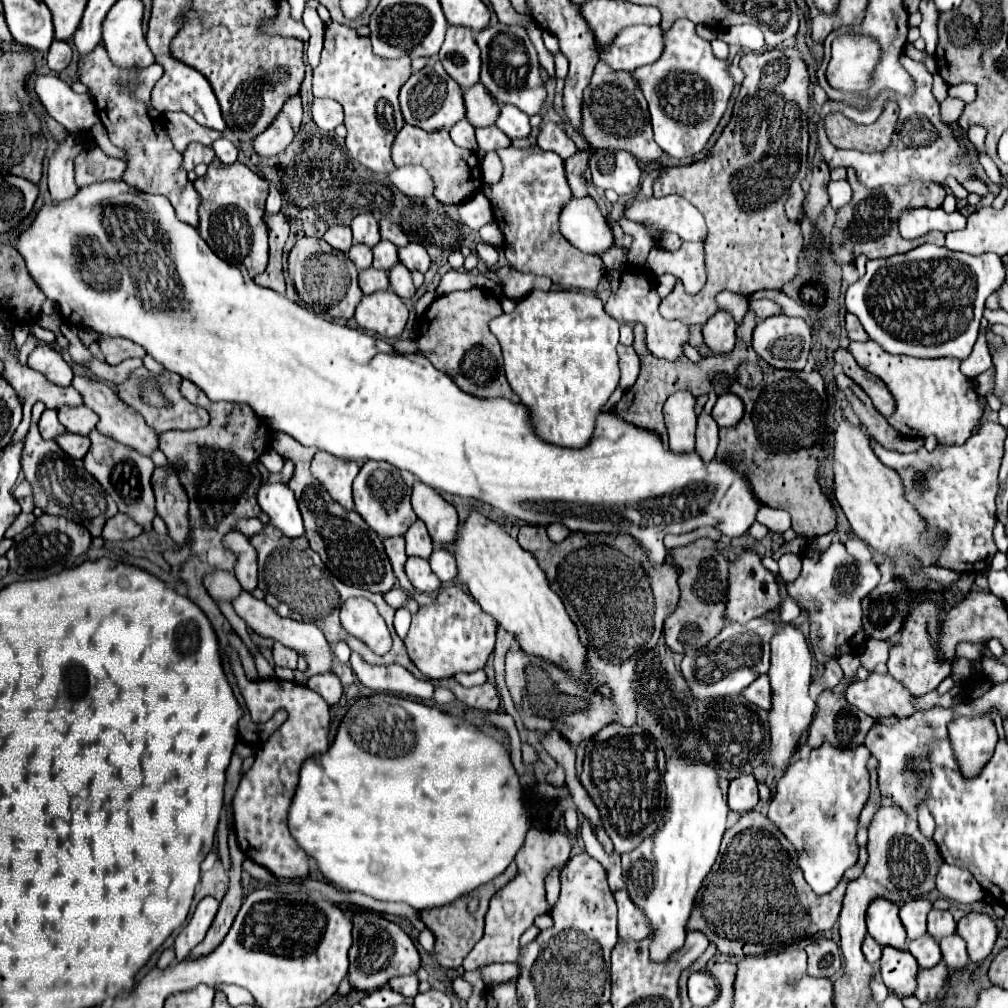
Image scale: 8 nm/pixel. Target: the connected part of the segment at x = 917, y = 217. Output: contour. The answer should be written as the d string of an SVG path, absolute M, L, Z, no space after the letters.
M917 208L905 212L899 220L899 232L903 238L919 238L931 230L951 232L961 228L965 228L965 216L959 210L947 214L943 208Z

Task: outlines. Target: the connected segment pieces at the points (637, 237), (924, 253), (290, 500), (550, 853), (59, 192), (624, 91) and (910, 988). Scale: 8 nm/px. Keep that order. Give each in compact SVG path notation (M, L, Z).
M621 218L621 228L625 230L625 234L633 236L633 242L631 242L629 254L627 254L629 264L643 266L649 250L653 248L653 238L647 236L647 232L645 232L645 228L641 228L641 224L633 224L627 218Z
M923 244L913 252L891 258L869 260L863 278L853 282L845 294L845 306L855 314L873 342L891 354L909 354L917 358L969 358L979 334L979 322L985 310L985 300L1005 282L1005 266L993 254L961 254L935 244Z
M281 482L263 484L259 488L257 500L261 510L269 516L269 522L277 526L277 530L281 530L283 536L301 538L305 534L295 494L285 484Z
M531 828L527 832L525 844L515 856L515 862L519 866L519 876L511 880L507 886L503 886L491 898L489 912L485 916L485 936L465 956L463 960L465 970L475 970L493 962L517 962L521 934L533 924L537 914L549 912L547 900L545 900L545 878L553 866L565 864L569 860L569 852L571 852L571 836L567 834L565 828L559 828L557 832L543 832L543 830Z
M69 134L65 142L61 142L55 150L55 154L49 158L49 192L51 200L67 200L77 192L77 184L73 180L73 160L79 156L79 152L85 148L79 134Z
M603 60L595 66L591 84L583 92L581 134L591 144L591 148L627 150L643 164L649 164L663 154L661 148L657 148L657 142L653 140L647 102L637 86L637 82L629 76L629 72L611 70Z
M885 946L879 966L881 966L883 984L887 986L889 994L895 994L897 998L913 996L913 992L917 988L919 964L911 956L909 950L901 952L901 950Z

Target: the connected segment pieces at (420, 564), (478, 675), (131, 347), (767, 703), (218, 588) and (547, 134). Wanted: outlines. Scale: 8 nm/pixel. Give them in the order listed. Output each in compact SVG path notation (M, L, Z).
M407 558L405 572L407 572L411 584L415 586L415 590L419 590L419 592L431 594L431 592L437 592L441 588L441 580L431 570L429 562L423 558Z
M475 670L475 672L469 672L469 674L457 674L455 680L463 686L477 686L477 684L483 684L487 680L487 676L485 676L483 670Z
M99 336L99 346L109 364L121 364L127 358L143 358L145 356L145 350L139 348L139 344L125 340L125 338Z
M759 676L749 688L745 688L743 692L745 700L763 708L763 710L769 710L771 708L771 686L769 686L769 676Z
M231 572L209 574L205 578L205 588L215 602L231 602L233 596L237 596L237 592L243 590L241 584L237 582L237 578Z
M553 122L543 124L539 136L537 136L537 146L541 150L551 150L557 152L563 160L573 156L577 152L577 146L573 144L573 140L565 134L565 130Z

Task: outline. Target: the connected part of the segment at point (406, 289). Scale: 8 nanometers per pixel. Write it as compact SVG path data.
M397 264L389 270L389 282L391 282L391 290L397 296L401 296L403 300L415 296L415 286L413 286L413 280L411 280L411 272L403 264Z

